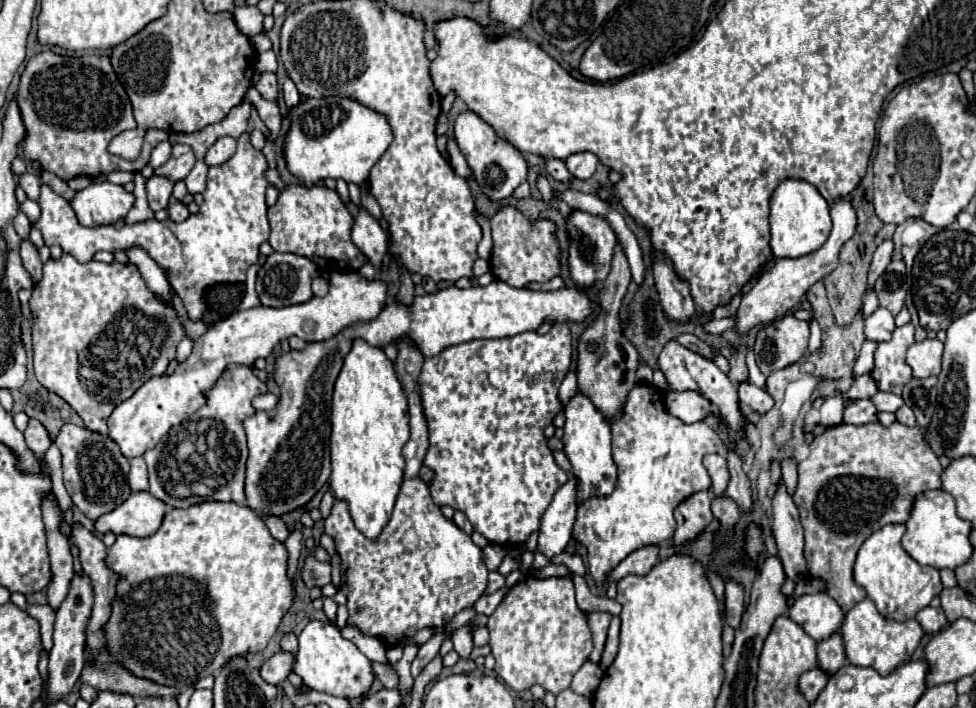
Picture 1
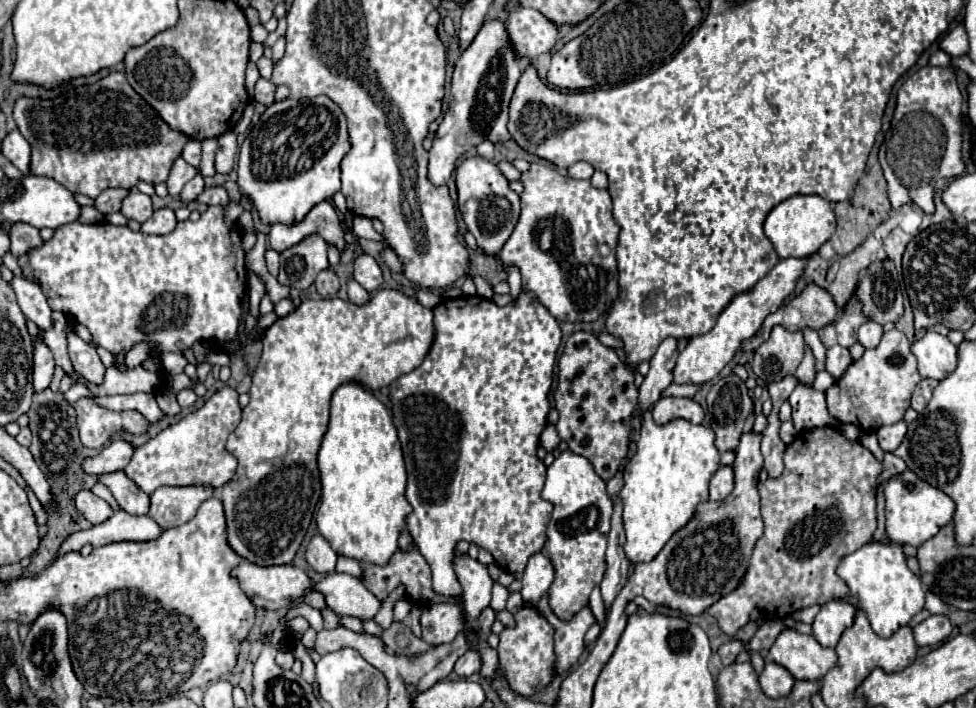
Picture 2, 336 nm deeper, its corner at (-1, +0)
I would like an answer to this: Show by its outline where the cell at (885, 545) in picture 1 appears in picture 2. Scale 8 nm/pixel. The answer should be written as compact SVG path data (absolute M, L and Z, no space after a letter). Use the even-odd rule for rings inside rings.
M868 543L858 551L846 555L840 561L836 573L848 585L850 595L858 599L874 633L880 637L890 637L900 627L908 625L908 621L924 607L922 583L908 569L904 551L898 543L890 543L890 545Z

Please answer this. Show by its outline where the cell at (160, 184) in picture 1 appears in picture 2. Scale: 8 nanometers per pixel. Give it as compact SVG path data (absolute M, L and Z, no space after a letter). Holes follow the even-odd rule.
M132 189L124 201L122 201L122 207L120 207L120 213L128 219L134 219L138 223L144 223L146 219L152 217L154 209L152 209L152 199L144 193L140 193L138 189Z

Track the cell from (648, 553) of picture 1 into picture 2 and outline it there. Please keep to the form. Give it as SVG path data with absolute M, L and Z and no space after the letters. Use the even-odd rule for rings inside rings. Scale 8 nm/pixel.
M545 593L538 603L538 611L545 616L550 625L554 625L556 635L554 635L554 673L564 673L568 671L578 657L584 651L584 633L588 631L588 627L596 621L590 607L582 609L580 613L574 615L574 621L560 621L548 605L548 594Z

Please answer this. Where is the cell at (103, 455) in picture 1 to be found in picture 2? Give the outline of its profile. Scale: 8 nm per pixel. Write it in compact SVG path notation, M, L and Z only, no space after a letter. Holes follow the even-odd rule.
M82 489L82 491L78 493L78 497L76 497L76 509L78 509L92 525L104 523L104 521L110 519L112 513L114 513L104 499L96 497L96 495L94 495L92 491L88 491L88 489Z

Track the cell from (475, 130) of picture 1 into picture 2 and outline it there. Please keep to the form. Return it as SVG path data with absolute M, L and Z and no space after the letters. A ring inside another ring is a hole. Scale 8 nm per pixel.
M470 157L460 163L456 169L456 189L458 189L458 211L468 227L468 231L476 237L476 245L482 249L486 257L494 257L500 253L502 245L514 231L514 225L520 217L520 197L508 187L508 179L498 171L492 161L482 157Z

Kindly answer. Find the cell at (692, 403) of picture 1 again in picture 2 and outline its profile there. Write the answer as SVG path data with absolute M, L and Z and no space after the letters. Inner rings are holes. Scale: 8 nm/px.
M662 397L652 411L652 419L658 425L670 423L674 419L688 419L690 423L702 423L704 411L694 399L680 399L680 397Z

